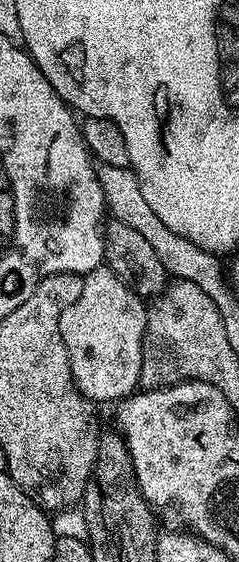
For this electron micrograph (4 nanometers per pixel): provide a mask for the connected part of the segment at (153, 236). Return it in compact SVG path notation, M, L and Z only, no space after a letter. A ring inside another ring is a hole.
M99 164L97 175L103 191L106 211L125 226L137 230L137 234L141 234L141 238L145 238L145 242L149 242L149 246L153 246L157 258L161 258L165 270L175 280L188 280L198 287L201 284L211 284L211 280L223 278L219 264L215 261L218 259L212 253L201 250L193 242L189 242L189 238L181 238L181 234L169 230L169 226L165 226L165 222L161 222L161 218L157 218L157 214L153 214L153 210L149 210L149 202L145 202L145 198L141 194L139 179L130 167L118 168L108 164Z

